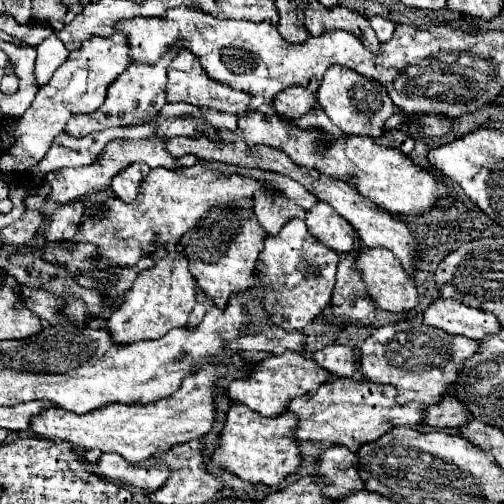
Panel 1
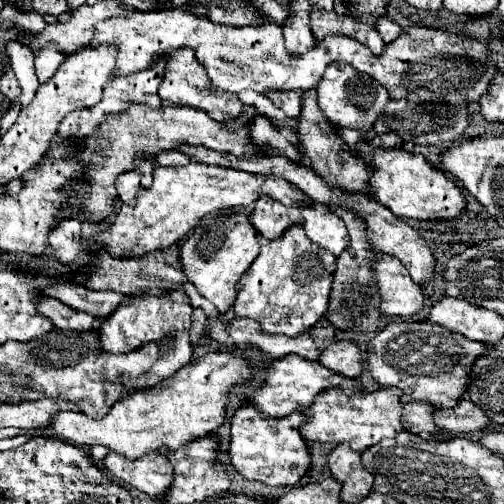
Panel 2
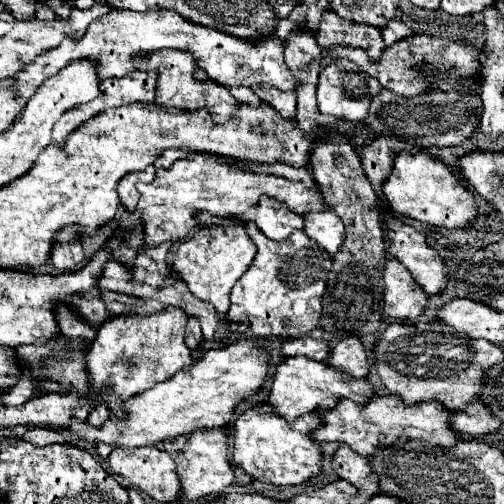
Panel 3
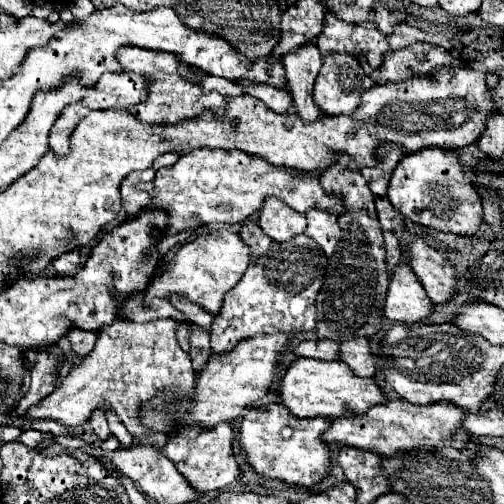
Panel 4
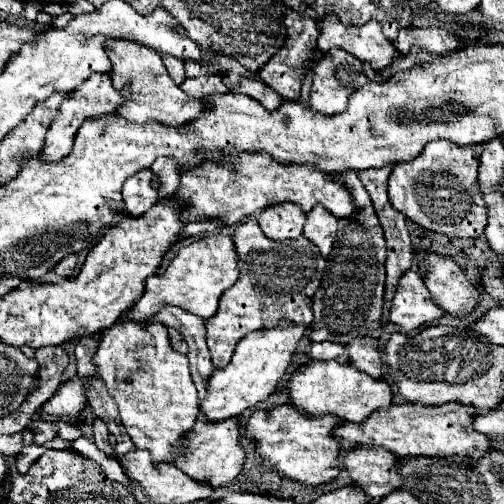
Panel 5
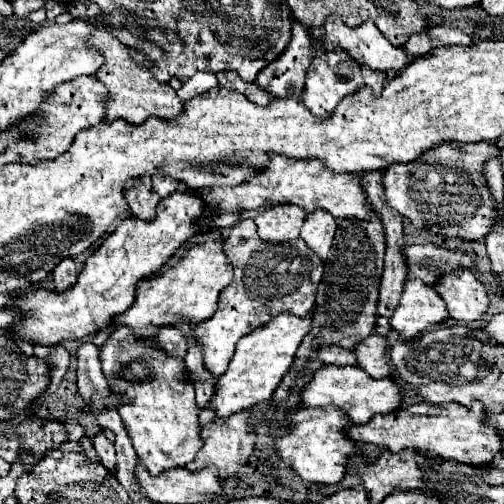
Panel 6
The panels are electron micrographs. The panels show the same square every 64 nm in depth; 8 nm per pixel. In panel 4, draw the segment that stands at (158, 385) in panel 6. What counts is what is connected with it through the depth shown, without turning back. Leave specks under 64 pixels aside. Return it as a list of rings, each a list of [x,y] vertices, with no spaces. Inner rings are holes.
[[[116,318],[112,324],[100,328],[94,350],[80,360],[78,368],[70,370],[68,378],[62,380],[56,392],[28,410],[28,424],[52,418],[70,428],[86,422],[92,410],[108,404],[108,408],[118,414],[138,444],[148,444],[162,452],[170,434],[164,436],[162,432],[148,432],[148,428],[140,424],[140,404],[148,404],[148,400],[152,400],[152,396],[164,388],[172,388],[174,392],[180,392],[180,396],[192,398],[194,370],[190,356],[176,342],[176,328],[178,324],[174,320],[138,324],[122,318]]]

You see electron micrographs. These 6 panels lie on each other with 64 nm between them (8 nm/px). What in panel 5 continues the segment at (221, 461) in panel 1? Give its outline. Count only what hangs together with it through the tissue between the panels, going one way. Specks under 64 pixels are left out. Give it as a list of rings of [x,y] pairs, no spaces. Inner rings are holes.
[[[285,404],[272,412],[254,412],[246,426],[246,438],[256,442],[258,454],[266,466],[274,466],[280,474],[302,484],[316,486],[332,482],[340,474],[340,442],[332,436],[338,424],[338,416],[304,416],[300,410]]]

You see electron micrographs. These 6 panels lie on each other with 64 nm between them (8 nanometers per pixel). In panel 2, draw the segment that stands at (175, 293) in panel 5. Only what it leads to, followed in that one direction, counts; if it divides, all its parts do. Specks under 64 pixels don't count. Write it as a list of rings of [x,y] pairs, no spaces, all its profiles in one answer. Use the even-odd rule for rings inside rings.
[[[244,212],[232,216],[206,216],[180,246],[180,264],[184,266],[184,274],[200,296],[216,304],[220,314],[232,308],[232,300],[236,298],[236,284],[260,252],[256,234],[258,232],[252,228],[248,214]]]

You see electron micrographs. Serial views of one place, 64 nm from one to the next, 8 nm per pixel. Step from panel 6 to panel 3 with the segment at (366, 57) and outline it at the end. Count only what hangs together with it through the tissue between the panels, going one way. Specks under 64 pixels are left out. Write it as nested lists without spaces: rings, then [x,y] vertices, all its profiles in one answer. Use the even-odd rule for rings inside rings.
[[[332,10],[324,12],[320,32],[316,34],[316,42],[320,48],[332,48],[332,44],[362,48],[372,56],[372,60],[378,60],[386,48],[378,28],[344,20]]]

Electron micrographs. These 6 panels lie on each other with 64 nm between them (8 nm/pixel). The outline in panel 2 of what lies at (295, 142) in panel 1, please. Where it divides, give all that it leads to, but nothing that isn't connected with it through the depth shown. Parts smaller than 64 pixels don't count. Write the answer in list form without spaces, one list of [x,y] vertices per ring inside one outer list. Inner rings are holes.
[[[256,116],[256,120],[252,122],[250,126],[250,132],[252,132],[252,140],[256,144],[262,144],[262,146],[270,146],[270,148],[276,148],[278,154],[290,158],[292,162],[300,164],[302,162],[302,154],[268,122],[266,116]],[[360,142],[356,148],[350,148],[350,152],[354,154],[354,150],[362,152],[362,158],[372,162],[374,172],[370,174],[370,196],[384,204],[386,208],[390,208],[396,216],[400,218],[416,218],[416,220],[456,220],[464,214],[466,210],[466,198],[462,194],[462,188],[450,180],[442,170],[436,170],[422,154],[412,154],[406,152],[402,148],[396,150],[372,150],[368,146],[368,142]]]

